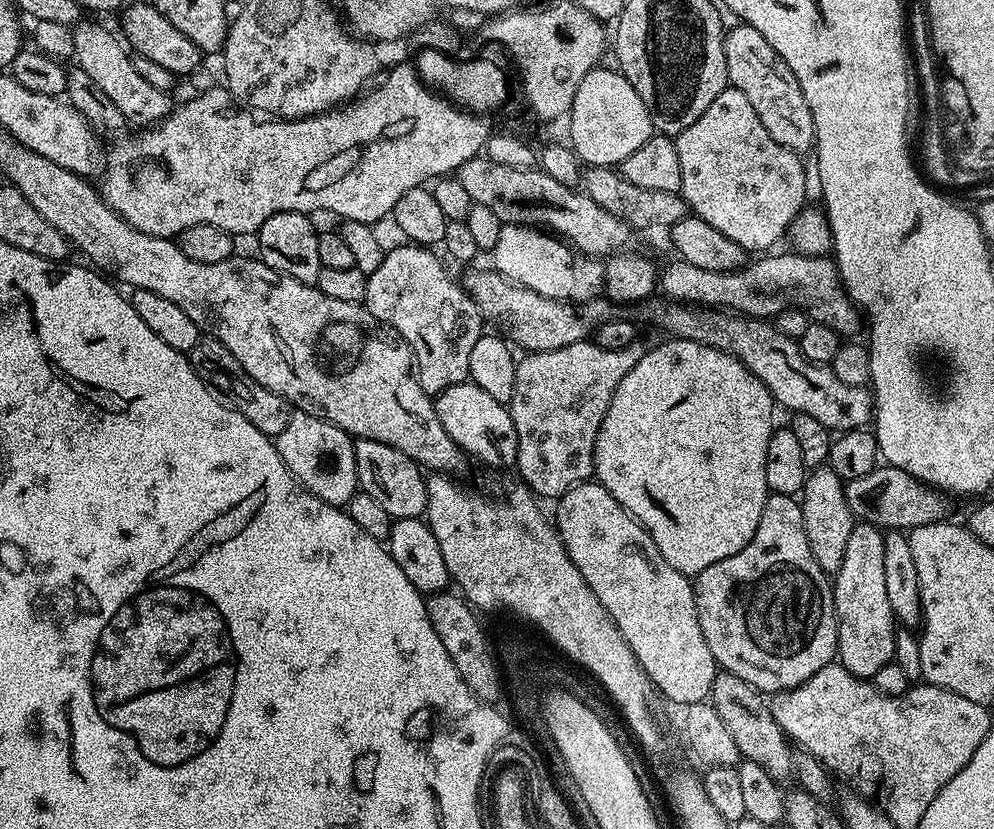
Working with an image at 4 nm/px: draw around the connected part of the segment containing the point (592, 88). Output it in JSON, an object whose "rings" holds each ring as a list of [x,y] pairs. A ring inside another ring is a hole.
{"rings":[[[604,67],[590,69],[586,78],[578,82],[572,111],[566,117],[568,136],[572,139],[571,151],[576,156],[580,155],[585,165],[597,168],[618,166],[654,135],[646,102],[638,98],[638,90],[634,90],[634,86],[630,86],[628,79],[615,67]]]}

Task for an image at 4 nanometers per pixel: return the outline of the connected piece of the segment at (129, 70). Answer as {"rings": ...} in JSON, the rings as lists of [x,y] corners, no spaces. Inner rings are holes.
{"rings":[[[84,18],[72,28],[74,38],[75,63],[87,74],[110,98],[114,105],[118,106],[122,114],[136,126],[151,126],[165,120],[174,107],[173,98],[169,93],[158,90],[158,86],[150,86],[138,70],[134,70],[134,62],[126,47],[125,41],[119,35],[116,36],[104,24],[95,24],[95,19]]]}

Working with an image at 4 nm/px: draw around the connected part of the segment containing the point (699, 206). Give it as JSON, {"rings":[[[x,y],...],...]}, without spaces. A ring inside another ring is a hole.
{"rings":[[[731,86],[724,88],[722,94],[718,94],[710,106],[706,106],[702,118],[698,118],[694,126],[686,126],[686,130],[682,130],[674,139],[682,169],[679,193],[688,204],[691,215],[702,218],[702,222],[710,222],[714,230],[730,238],[730,242],[738,242],[738,246],[742,246],[748,254],[767,253],[777,247],[775,244],[779,240],[785,239],[786,229],[806,204],[804,160],[766,134],[762,118],[754,114],[754,106],[750,106],[742,90]]]}

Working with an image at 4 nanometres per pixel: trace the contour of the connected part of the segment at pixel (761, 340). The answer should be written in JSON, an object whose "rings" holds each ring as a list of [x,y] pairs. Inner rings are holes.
{"rings":[[[649,298],[643,301],[644,316],[652,324],[657,324],[662,331],[668,332],[669,337],[678,340],[693,340],[699,344],[710,346],[714,350],[722,350],[734,358],[738,358],[745,366],[756,375],[768,388],[768,393],[772,395],[773,401],[784,408],[789,408],[789,413],[810,414],[810,418],[818,418],[818,422],[823,428],[828,429],[833,434],[841,432],[854,432],[865,427],[864,424],[873,419],[874,401],[872,393],[867,387],[846,386],[827,364],[815,364],[810,362],[803,354],[797,341],[786,338],[776,329],[775,323],[764,318],[755,316],[741,316],[733,314],[727,310],[718,308],[705,308],[695,304],[685,304],[683,302],[669,302],[667,299]]]}

